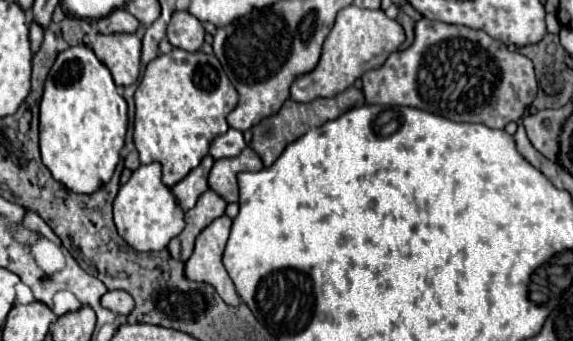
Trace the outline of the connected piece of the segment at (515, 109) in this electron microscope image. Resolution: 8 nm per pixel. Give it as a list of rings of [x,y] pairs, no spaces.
[[[421,19],[415,27],[415,41],[409,49],[391,53],[381,69],[367,71],[363,75],[363,93],[371,105],[407,105],[447,117],[451,121],[483,123],[491,129],[503,129],[509,121],[517,121],[525,107],[531,105],[537,95],[537,79],[531,59],[517,51],[509,51],[507,45],[491,39],[485,31]]]

